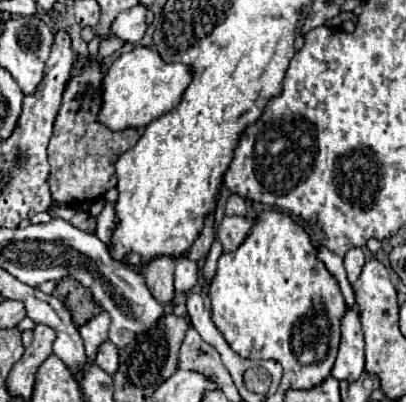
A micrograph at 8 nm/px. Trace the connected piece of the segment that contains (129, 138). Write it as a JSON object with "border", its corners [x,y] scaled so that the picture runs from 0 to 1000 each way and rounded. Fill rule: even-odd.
{"border":[[[209,142],[204,162],[170,197],[150,266],[131,311],[131,341],[121,351],[121,475],[140,510],[180,510],[204,500],[239,500],[288,460],[283,405],[298,381],[318,376],[347,341],[342,321],[303,321],[273,326],[254,306],[244,306],[244,276],[254,261],[254,201],[259,172],[244,147],[224,152]]]}

